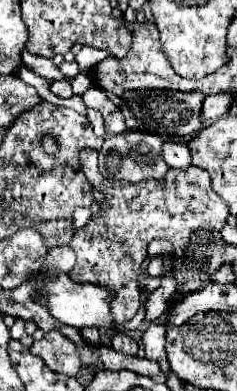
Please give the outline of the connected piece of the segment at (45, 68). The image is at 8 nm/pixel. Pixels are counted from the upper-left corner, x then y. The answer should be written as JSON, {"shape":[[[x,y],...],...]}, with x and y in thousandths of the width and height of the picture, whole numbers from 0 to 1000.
{"shape":[[[93,130],[93,156],[101,156],[101,166],[127,176],[127,182],[143,182],[152,192],[169,192],[169,197],[186,197],[194,207],[262,207],[270,202],[270,192],[253,187],[253,176],[228,166],[228,156],[219,151],[186,151],[186,146],[160,146],[160,141],[135,141],[135,136],[110,130]]]}

